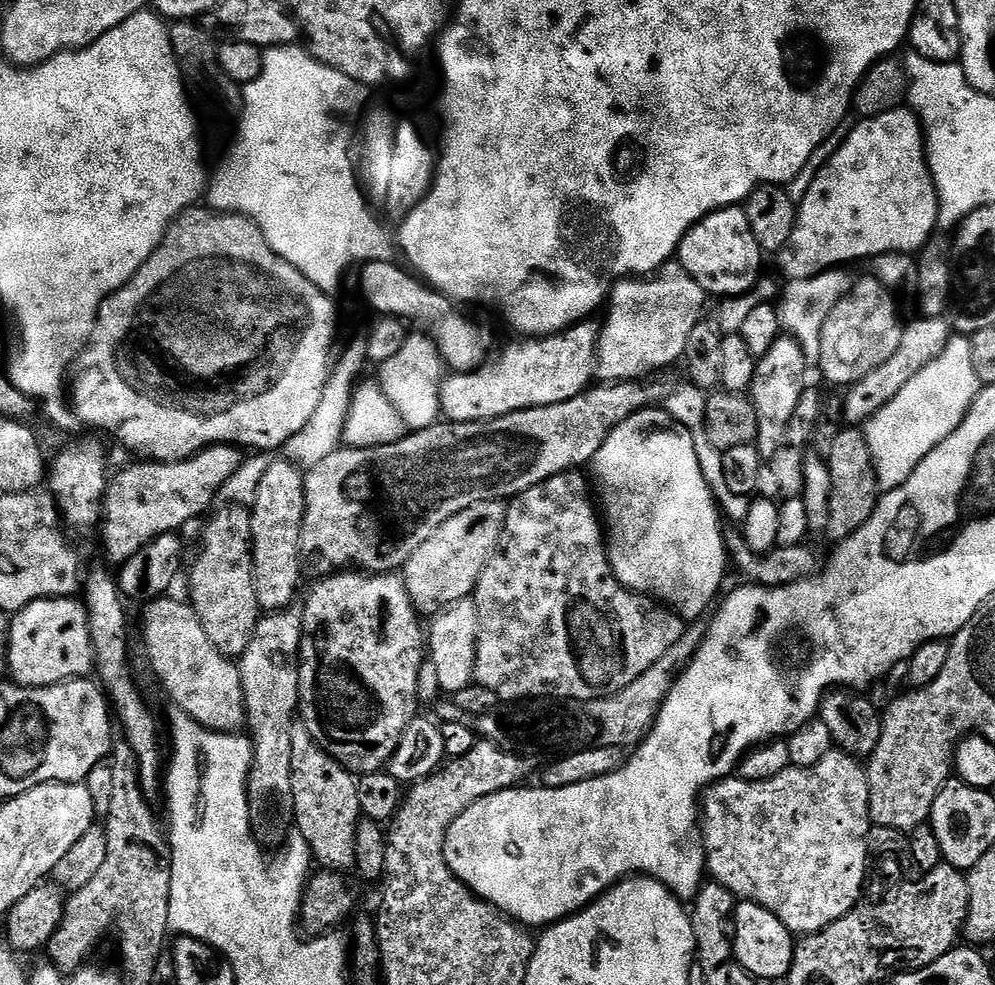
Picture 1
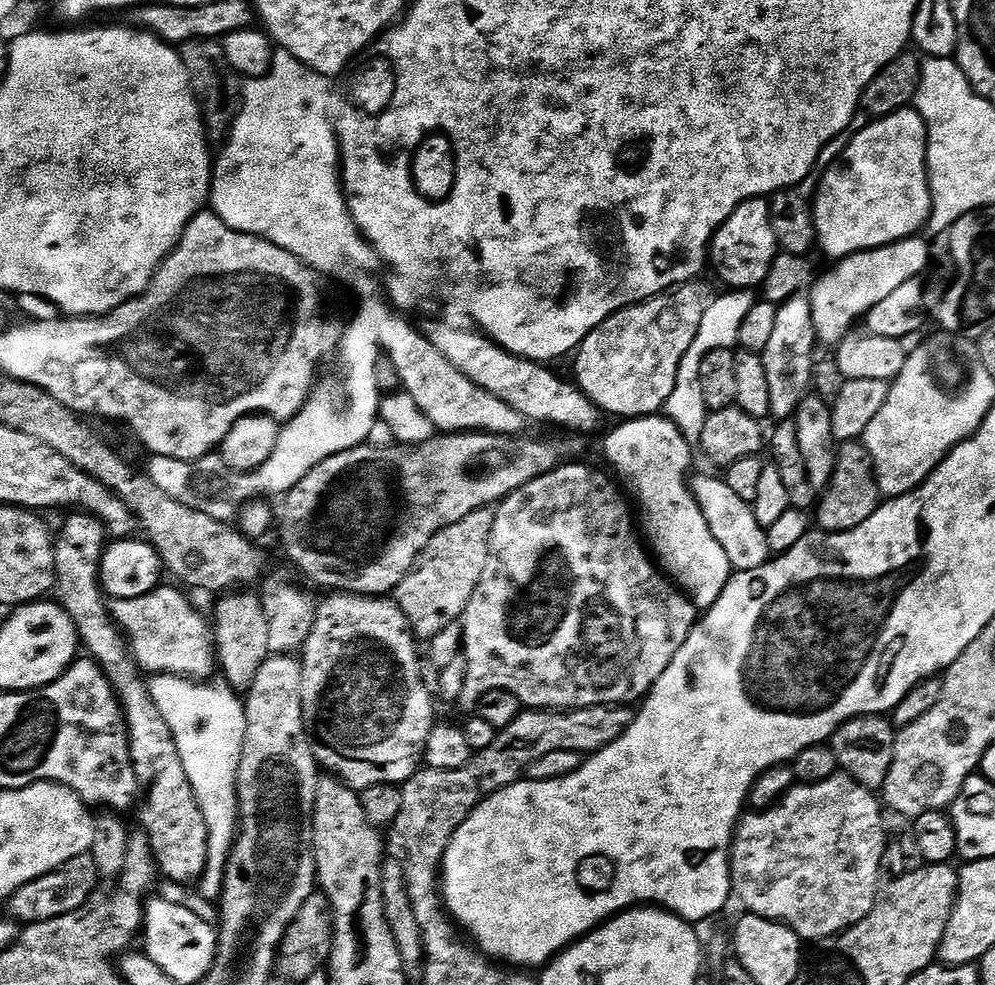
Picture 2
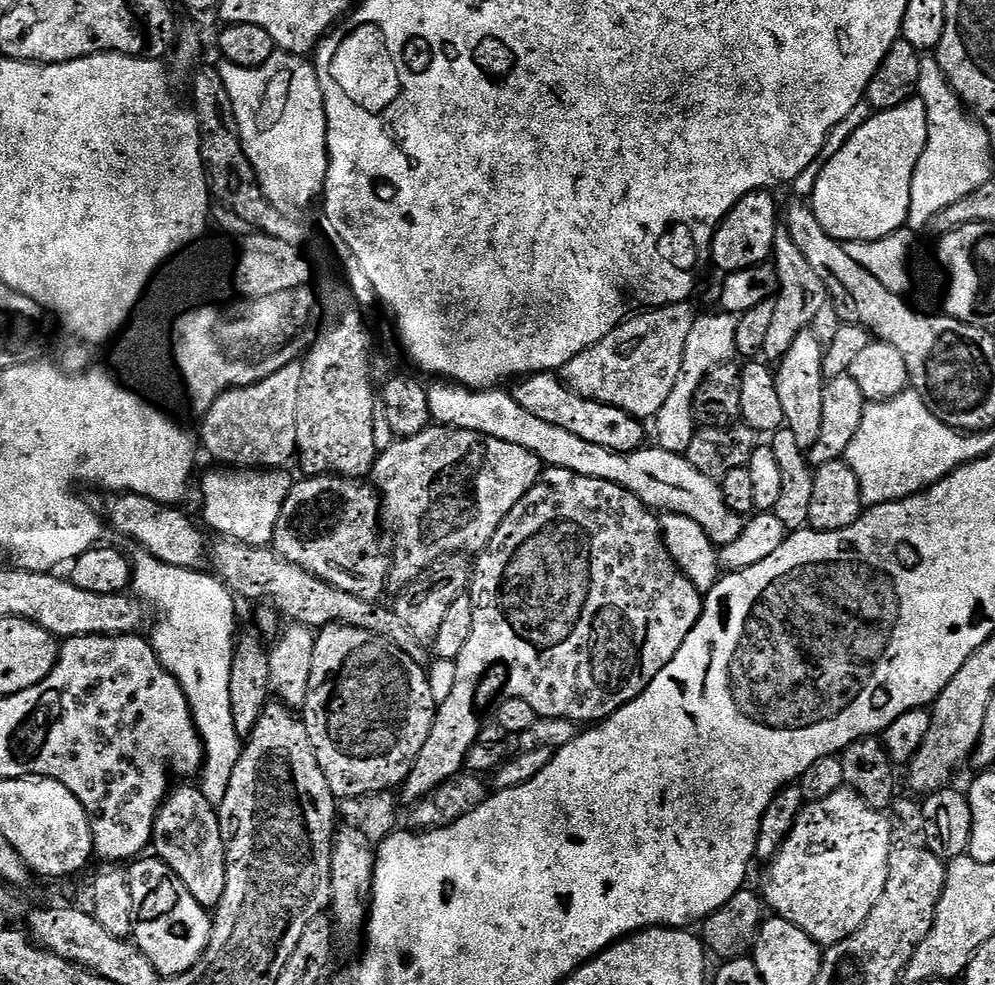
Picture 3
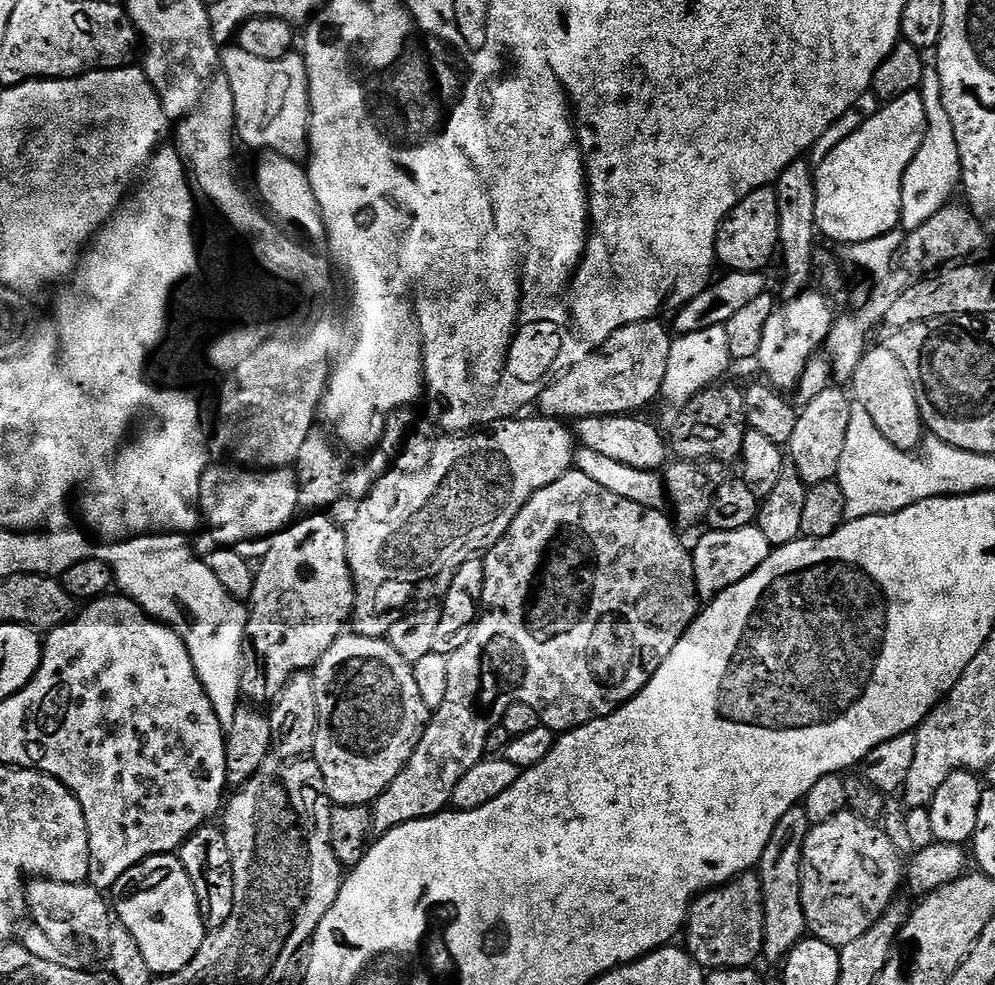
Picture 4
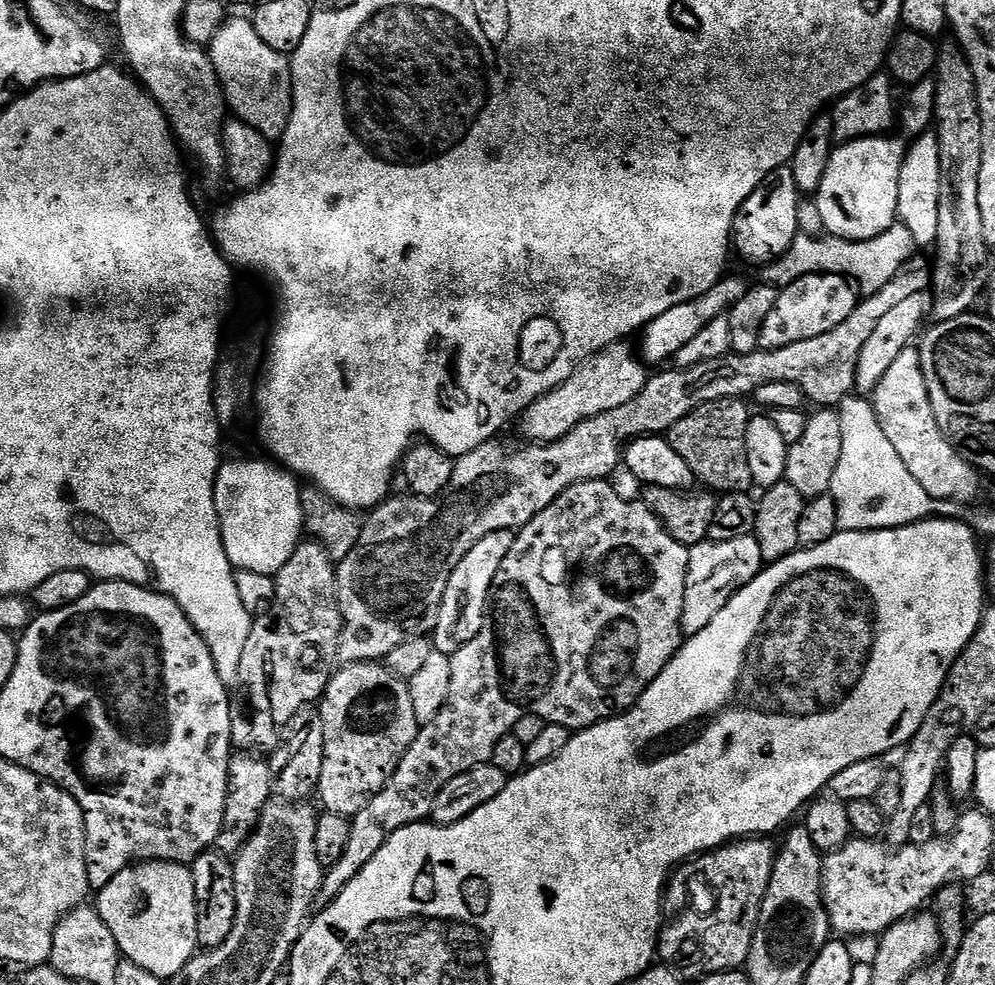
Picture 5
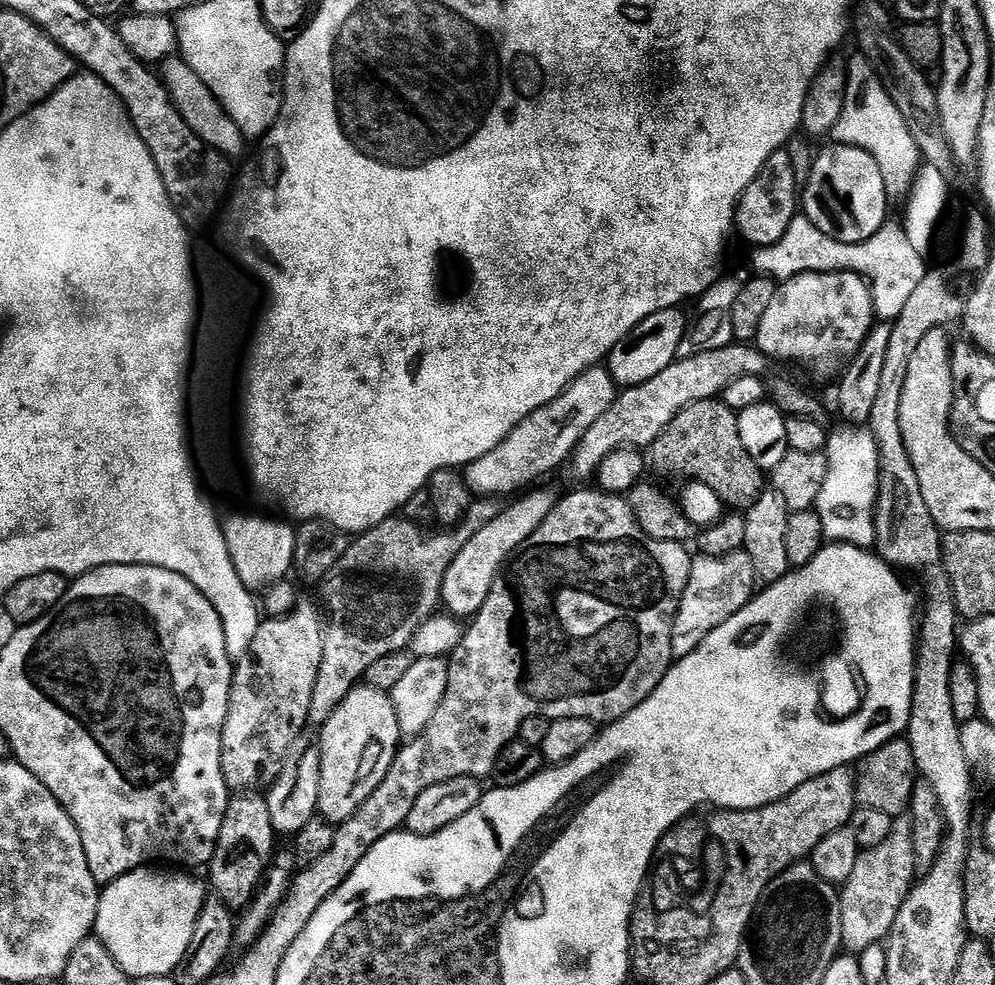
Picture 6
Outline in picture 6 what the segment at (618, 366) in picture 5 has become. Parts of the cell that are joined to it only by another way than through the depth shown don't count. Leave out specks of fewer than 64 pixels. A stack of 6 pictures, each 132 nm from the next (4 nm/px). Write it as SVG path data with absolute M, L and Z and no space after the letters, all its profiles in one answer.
M607 367L588 368L569 384L568 389L546 406L534 410L490 454L482 454L473 464L467 465L466 481L473 493L484 498L501 498L526 488L535 480L551 474L555 468L565 467L566 461L580 445L580 440L611 410L618 395L618 385Z

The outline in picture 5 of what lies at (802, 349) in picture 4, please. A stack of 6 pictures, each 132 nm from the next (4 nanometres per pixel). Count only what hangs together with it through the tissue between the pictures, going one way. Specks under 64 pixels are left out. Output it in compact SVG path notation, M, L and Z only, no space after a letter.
M812 272L798 278L792 284L779 289L780 297L774 310L766 317L761 328L759 347L781 348L790 342L802 342L806 338L818 338L834 326L842 326L850 314L854 314L858 303L858 292L847 276L835 276L829 272Z

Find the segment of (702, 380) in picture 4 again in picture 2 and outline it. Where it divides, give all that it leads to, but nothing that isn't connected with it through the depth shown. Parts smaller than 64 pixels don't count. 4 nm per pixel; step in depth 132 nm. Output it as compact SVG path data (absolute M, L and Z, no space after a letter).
M728 290L725 293L725 296L718 297L713 304L711 301L705 307L702 326L690 350L686 350L686 358L682 358L682 366L678 366L678 382L674 382L674 394L670 394L670 398L663 406L668 419L675 422L678 430L682 430L688 443L693 446L699 445L702 426L706 426L706 417L709 414L702 398L702 382L700 381L702 362L714 350L735 349L739 345L742 326L758 303L757 293L752 290Z

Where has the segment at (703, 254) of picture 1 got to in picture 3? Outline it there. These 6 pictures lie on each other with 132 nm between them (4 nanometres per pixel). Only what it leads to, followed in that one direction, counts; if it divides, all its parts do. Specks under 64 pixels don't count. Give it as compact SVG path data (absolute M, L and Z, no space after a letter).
M771 191L751 192L746 194L731 208L716 227L712 239L712 254L710 257L713 265L721 268L721 273L741 272L747 268L763 265L764 260L773 255L776 247L776 229L778 227L778 208Z

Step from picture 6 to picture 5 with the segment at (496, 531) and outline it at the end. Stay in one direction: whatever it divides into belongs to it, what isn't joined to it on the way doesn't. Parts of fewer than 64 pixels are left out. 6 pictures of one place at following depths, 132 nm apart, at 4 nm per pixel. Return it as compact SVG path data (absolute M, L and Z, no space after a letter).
M498 530L494 534L486 534L478 546L470 549L470 554L454 566L450 578L446 582L446 590L440 599L440 607L434 613L435 651L449 656L454 655L466 642L470 642L484 625L488 610L488 601L492 594L492 583L502 566L502 558L510 554L516 541L516 532Z

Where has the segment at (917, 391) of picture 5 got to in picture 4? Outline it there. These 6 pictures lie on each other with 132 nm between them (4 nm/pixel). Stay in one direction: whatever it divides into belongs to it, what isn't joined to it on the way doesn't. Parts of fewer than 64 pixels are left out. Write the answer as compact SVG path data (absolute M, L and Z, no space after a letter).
M886 346L869 347L862 362L858 362L858 370L850 381L850 388L854 393L855 403L861 404L866 414L874 418L874 426L882 430L882 434L891 444L898 446L903 452L912 452L921 447L926 429L924 419L920 417L918 398L914 394L910 374L906 374L906 366L902 366L902 362L894 358L890 349Z

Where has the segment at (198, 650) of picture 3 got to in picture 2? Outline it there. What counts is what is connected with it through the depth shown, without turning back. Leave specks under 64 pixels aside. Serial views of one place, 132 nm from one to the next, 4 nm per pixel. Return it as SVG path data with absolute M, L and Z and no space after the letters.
M156 674L148 680L150 698L154 698L154 706L166 718L166 726L170 726L170 734L174 734L174 742L178 746L178 754L182 758L182 766L186 766L186 778L190 786L194 786L194 794L198 798L198 806L202 806L202 818L206 820L208 831L208 861L206 870L198 881L198 889L206 899L219 901L220 891L224 888L224 871L228 865L228 856L236 842L240 807L236 801L236 779L242 746L246 738L245 701L223 682L201 682L190 680L186 676L166 676Z

